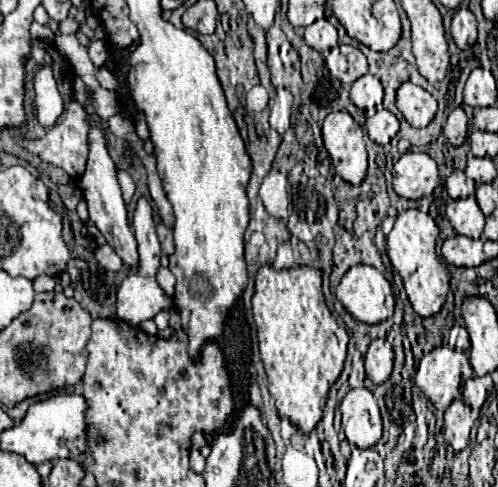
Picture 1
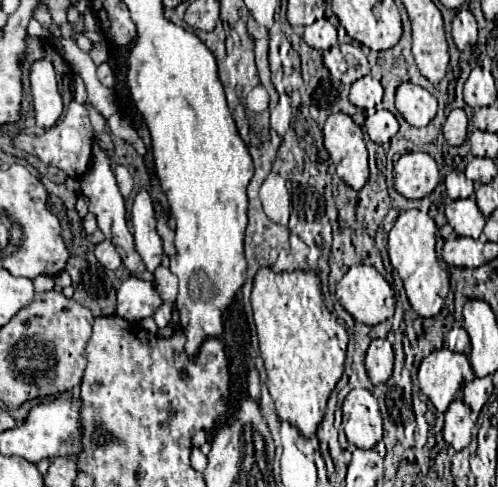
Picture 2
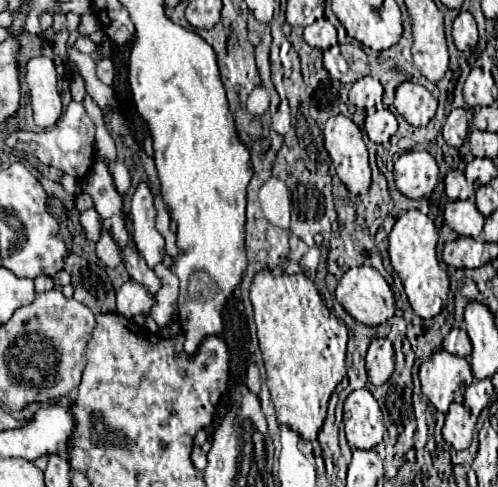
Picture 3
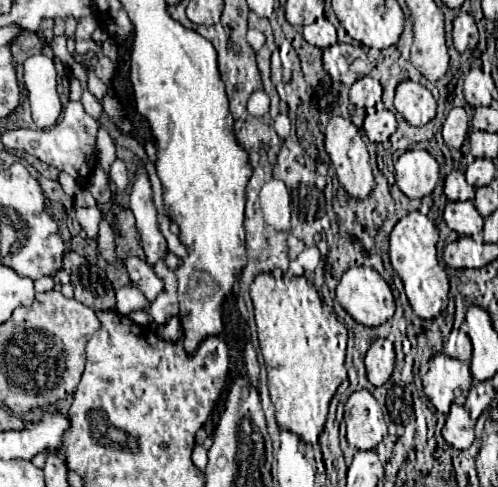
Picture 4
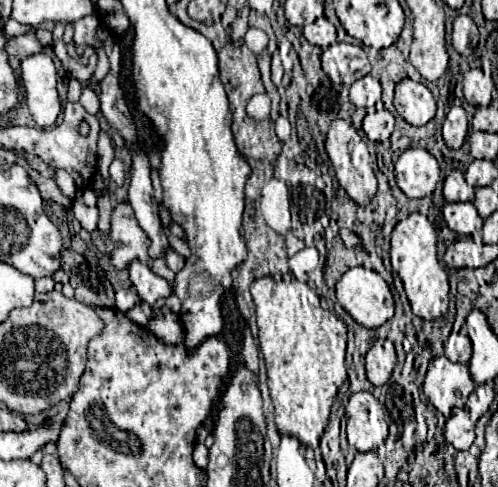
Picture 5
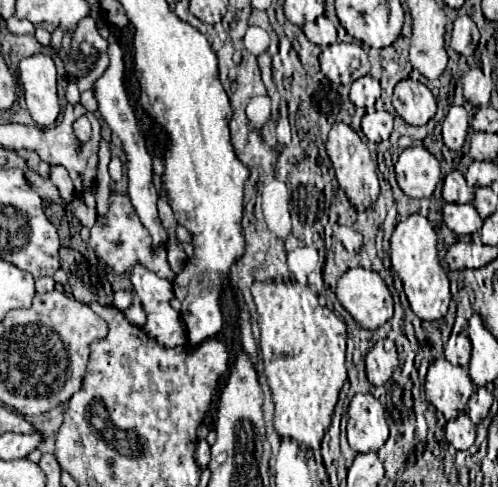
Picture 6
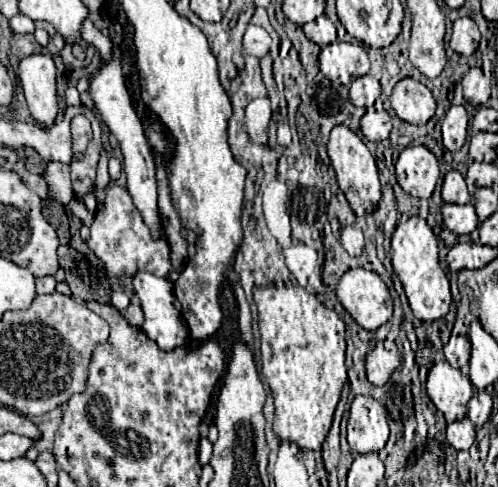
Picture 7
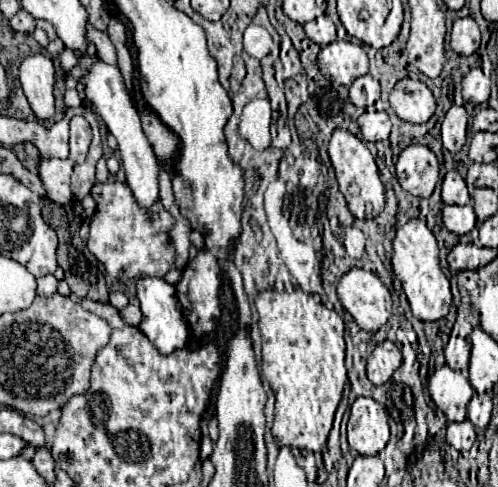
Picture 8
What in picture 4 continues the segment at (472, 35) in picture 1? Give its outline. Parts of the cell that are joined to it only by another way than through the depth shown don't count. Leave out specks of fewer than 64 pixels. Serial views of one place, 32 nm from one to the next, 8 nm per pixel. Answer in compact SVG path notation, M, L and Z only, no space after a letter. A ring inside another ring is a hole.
M462 12L456 16L452 40L454 40L454 48L458 52L468 52L478 44L478 28L476 28L474 18L468 12Z

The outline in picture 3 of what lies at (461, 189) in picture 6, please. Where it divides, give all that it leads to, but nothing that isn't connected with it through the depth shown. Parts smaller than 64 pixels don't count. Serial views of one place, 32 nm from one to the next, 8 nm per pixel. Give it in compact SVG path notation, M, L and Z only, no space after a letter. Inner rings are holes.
M452 170L444 178L444 184L446 184L446 194L450 200L466 200L475 197L473 184L468 182L464 172L460 170Z

